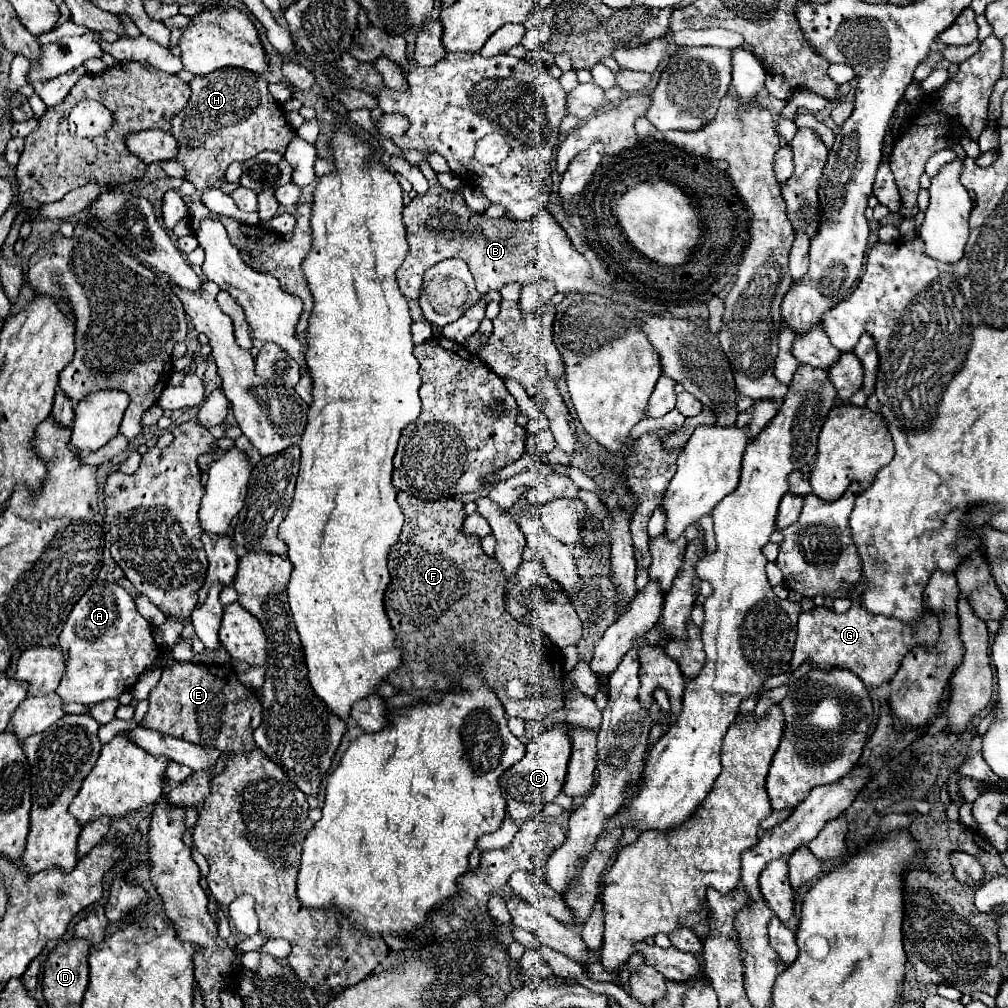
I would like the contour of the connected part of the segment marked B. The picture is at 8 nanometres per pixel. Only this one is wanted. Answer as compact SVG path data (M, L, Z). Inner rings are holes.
M435 183L429 187L425 195L413 197L411 203L403 209L403 223L407 229L409 253L403 265L397 269L397 283L407 299L417 301L417 295L421 295L423 273L449 257L465 259L475 277L475 285L481 299L479 303L469 307L465 315L461 315L457 321L443 329L443 337L451 341L463 343L467 337L471 337L485 319L485 307L487 307L485 295L491 291L499 291L501 287L509 285L513 279L525 285L525 283L533 283L535 277L541 277L553 281L559 293L595 293L647 313L659 315L663 311L661 305L653 305L639 297L627 295L615 289L613 285L603 285L595 277L591 277L591 267L587 259L581 253L577 253L577 249L567 239L565 231L559 227L559 223L551 217L547 209L539 211L539 215L535 215L527 223L513 223L511 219L505 217L487 219L485 215L469 211L467 205L463 203L461 193L453 193L441 187L439 183Z

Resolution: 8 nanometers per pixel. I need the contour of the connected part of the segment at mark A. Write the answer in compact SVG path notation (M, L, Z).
M93 583L71 609L59 635L59 647L67 655L67 671L57 687L65 703L101 703L129 691L139 675L153 667L161 655L151 625L135 609L133 597L117 583Z

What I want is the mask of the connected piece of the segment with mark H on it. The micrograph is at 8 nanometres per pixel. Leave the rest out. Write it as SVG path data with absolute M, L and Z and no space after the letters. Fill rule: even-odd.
M227 67L195 77L189 87L191 99L181 115L173 119L171 135L181 145L177 161L187 167L187 181L191 181L199 191L221 181L233 161L247 161L265 149L281 155L285 153L293 129L289 127L279 103L271 97L269 81L265 77L245 69Z

